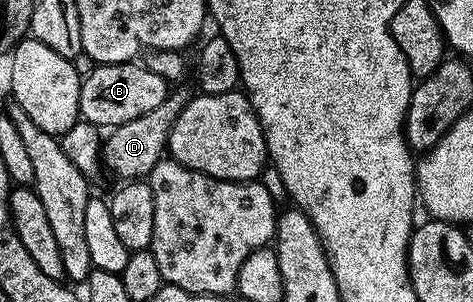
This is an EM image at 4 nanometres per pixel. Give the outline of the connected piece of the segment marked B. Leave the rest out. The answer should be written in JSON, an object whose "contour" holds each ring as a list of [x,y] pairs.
{"contour":[[[137,61],[117,62],[111,66],[98,64],[91,74],[82,78],[78,112],[81,121],[90,122],[99,128],[113,128],[128,120],[136,120],[136,116],[144,116],[144,112],[152,112],[165,100],[167,93],[168,83],[156,76],[156,72],[152,72],[145,64],[139,64]]]}

